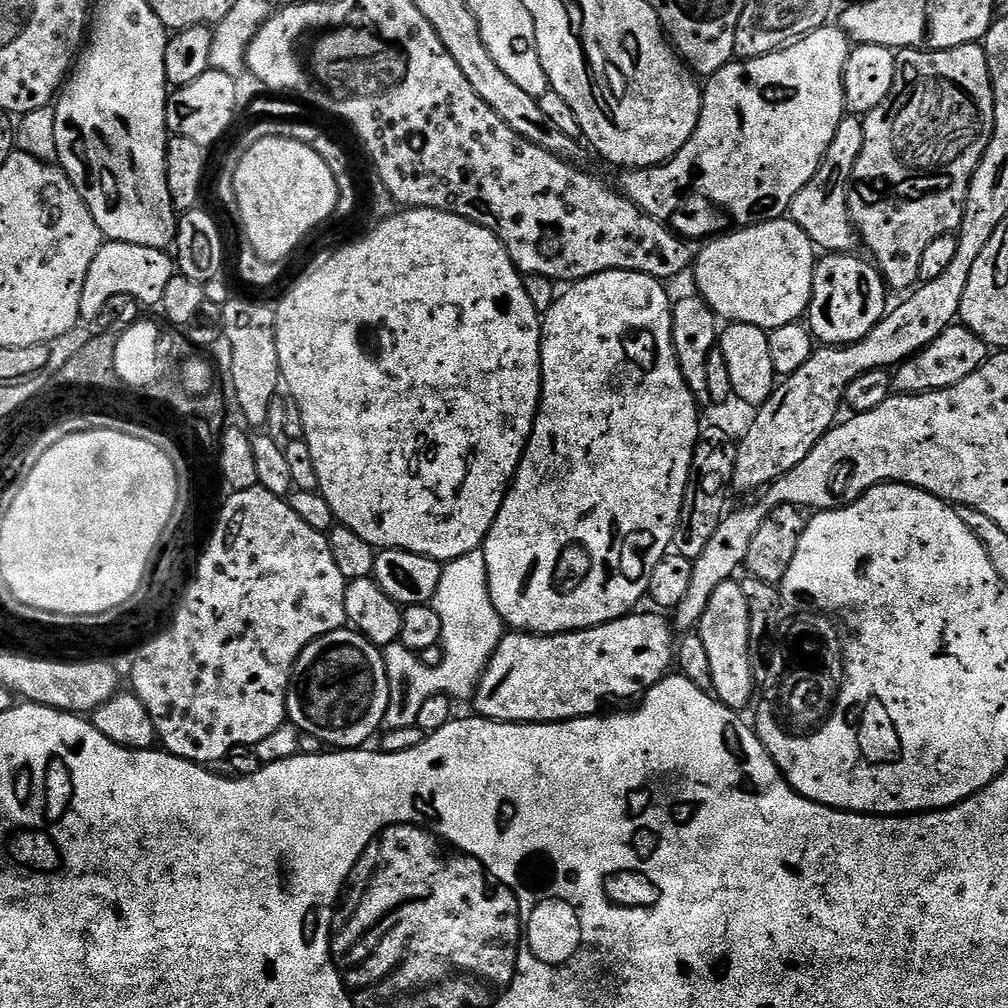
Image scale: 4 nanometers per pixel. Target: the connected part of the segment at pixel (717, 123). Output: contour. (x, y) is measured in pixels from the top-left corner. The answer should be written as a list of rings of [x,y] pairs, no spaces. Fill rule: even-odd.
[[[825,26],[816,28],[810,34],[806,34],[800,40],[794,40],[790,44],[779,48],[777,52],[771,52],[765,56],[759,56],[753,60],[737,59],[735,62],[726,65],[722,70],[718,70],[713,76],[707,77],[706,83],[702,88],[702,99],[700,101],[700,117],[698,126],[694,134],[678,150],[678,154],[672,159],[667,160],[665,164],[658,164],[655,168],[634,168],[623,173],[624,176],[618,183],[619,191],[624,193],[625,198],[634,202],[640,208],[640,211],[646,216],[652,216],[655,220],[665,222],[669,213],[676,206],[676,200],[679,200],[681,188],[687,188],[692,184],[693,188],[700,189],[720,204],[725,204],[730,210],[732,220],[736,226],[747,226],[749,224],[765,224],[768,220],[778,220],[789,215],[792,200],[814,178],[830,142],[834,142],[834,130],[838,130],[838,122],[842,122],[846,115],[846,105],[844,102],[844,67],[848,61],[850,51],[850,41],[843,28],[839,26]]]

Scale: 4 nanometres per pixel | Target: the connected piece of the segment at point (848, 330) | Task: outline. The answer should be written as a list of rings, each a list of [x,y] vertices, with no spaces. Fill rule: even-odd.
[[[824,254],[817,259],[806,324],[821,345],[843,346],[858,342],[866,338],[886,314],[884,278],[865,260],[859,260],[856,254]]]

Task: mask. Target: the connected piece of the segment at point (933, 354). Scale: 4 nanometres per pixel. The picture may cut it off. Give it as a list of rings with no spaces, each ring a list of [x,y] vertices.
[[[957,322],[942,330],[942,334],[934,338],[934,342],[930,342],[909,360],[895,365],[891,373],[891,391],[901,396],[917,396],[923,392],[937,392],[949,388],[962,382],[962,378],[970,378],[974,370],[978,370],[988,361],[989,355],[990,345],[978,334]]]

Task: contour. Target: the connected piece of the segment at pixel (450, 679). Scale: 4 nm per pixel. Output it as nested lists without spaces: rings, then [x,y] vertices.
[[[483,551],[462,554],[462,558],[447,561],[441,567],[438,590],[431,603],[438,618],[442,618],[444,657],[437,668],[422,664],[419,655],[399,642],[383,649],[386,678],[390,682],[390,702],[386,706],[383,727],[387,730],[415,728],[418,710],[422,702],[435,696],[450,696],[453,701],[471,701],[476,687],[498,646],[506,634],[504,619],[494,610],[494,602],[488,589],[488,571]]]

